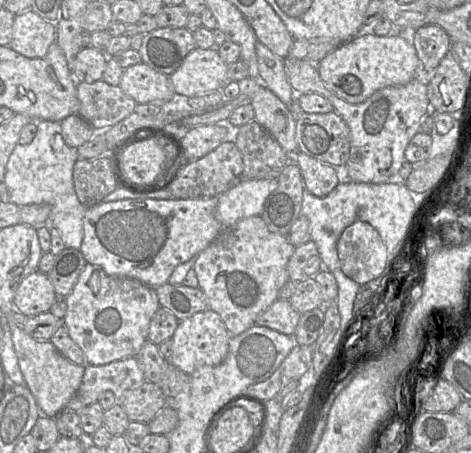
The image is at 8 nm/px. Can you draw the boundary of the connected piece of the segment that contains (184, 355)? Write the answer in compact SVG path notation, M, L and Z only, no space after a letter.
M211 310L197 312L191 317L180 320L172 340L170 363L179 370L191 375L202 366L219 365L227 356L230 334L220 315Z

